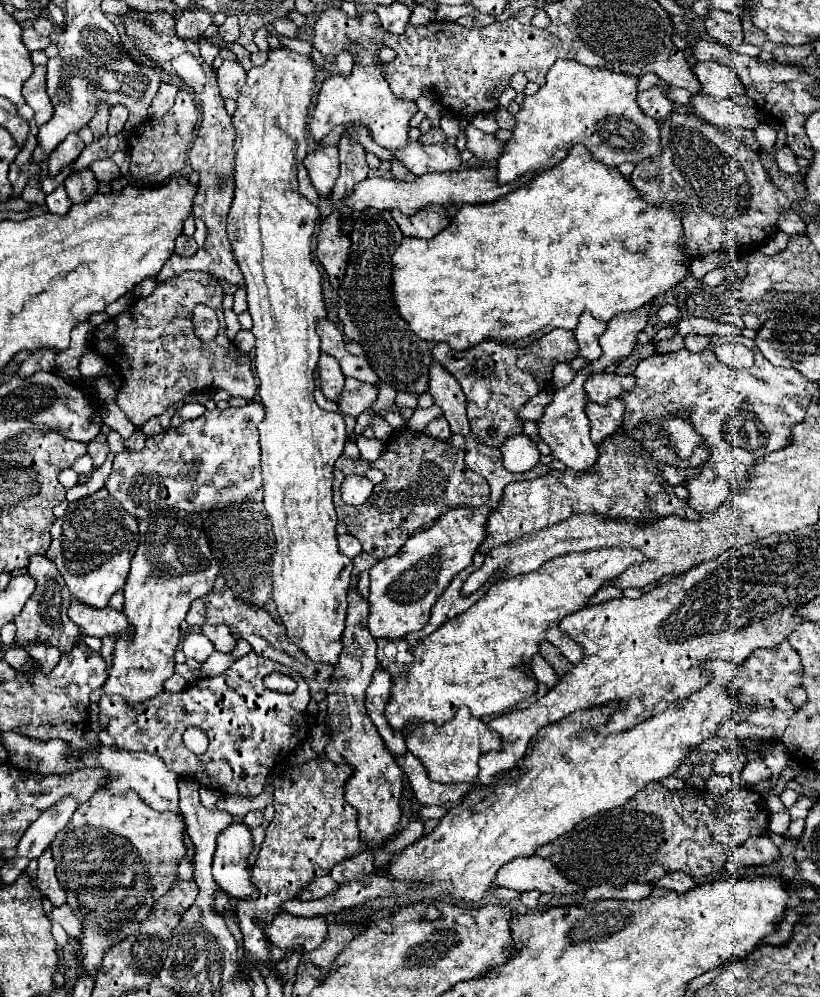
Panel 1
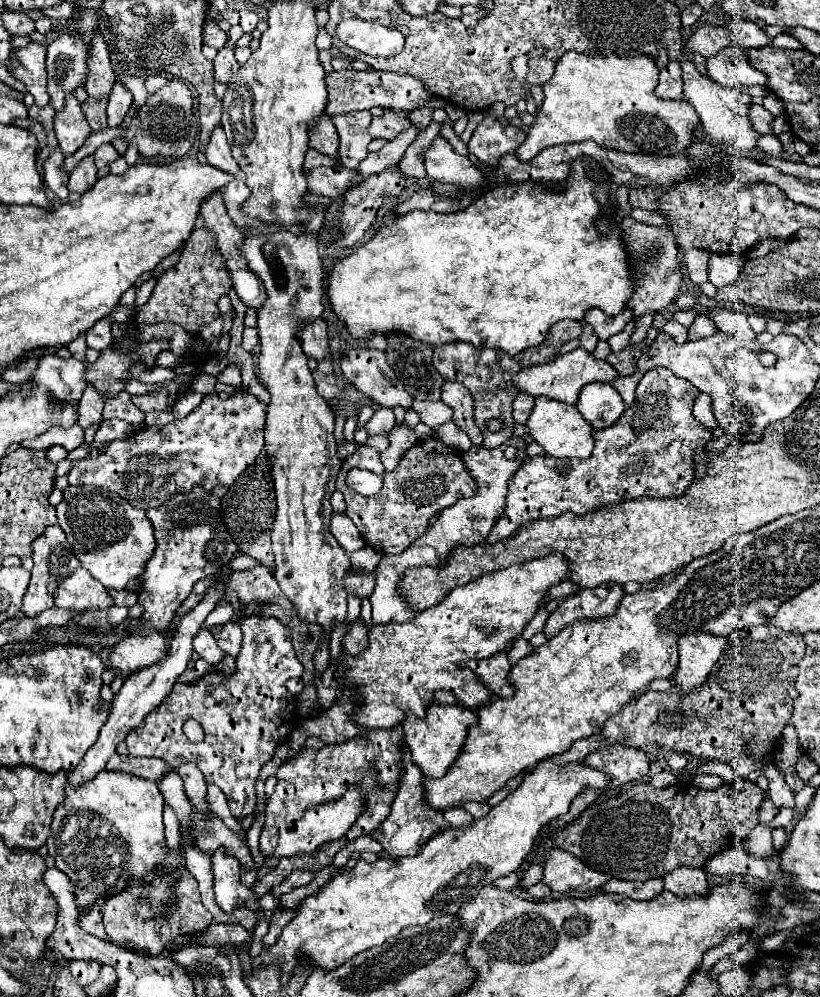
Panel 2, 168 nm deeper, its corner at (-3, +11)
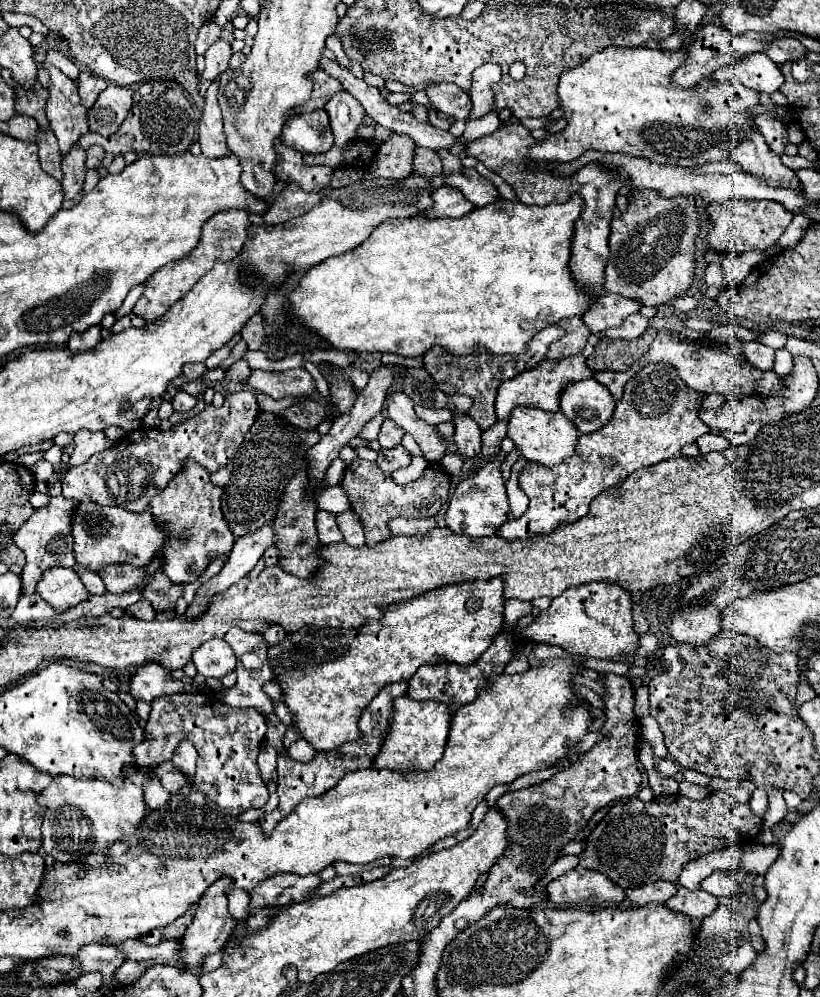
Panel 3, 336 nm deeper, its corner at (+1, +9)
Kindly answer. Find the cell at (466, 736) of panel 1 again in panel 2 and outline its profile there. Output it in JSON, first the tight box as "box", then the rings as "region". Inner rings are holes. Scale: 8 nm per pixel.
{"box":[402,691,478,777],"region":[[[438,691],[436,699],[428,707],[428,713],[424,719],[416,719],[414,715],[410,715],[402,723],[404,741],[412,751],[412,759],[416,761],[416,765],[422,769],[422,773],[426,777],[444,777],[444,773],[450,769],[450,765],[456,761],[456,757],[460,757],[468,729],[472,725],[476,725],[476,721],[478,721],[476,713],[472,709],[458,705],[452,693]]]}

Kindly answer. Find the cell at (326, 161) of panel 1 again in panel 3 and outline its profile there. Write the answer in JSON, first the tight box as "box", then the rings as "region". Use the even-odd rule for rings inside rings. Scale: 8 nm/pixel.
{"box":[280,109,334,153],"region":[[[324,109],[292,115],[280,133],[280,141],[300,153],[324,153],[334,145],[330,119]]]}

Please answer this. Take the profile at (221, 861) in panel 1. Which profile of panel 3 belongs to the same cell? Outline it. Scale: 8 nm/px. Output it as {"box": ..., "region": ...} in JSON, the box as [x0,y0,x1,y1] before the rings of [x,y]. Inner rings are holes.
{"box":[178,877,236,975],"region":[[[222,877],[204,891],[204,895],[198,901],[198,909],[194,913],[190,927],[186,927],[184,935],[180,937],[180,959],[178,959],[178,963],[184,971],[190,971],[192,975],[200,975],[204,957],[222,951],[222,947],[228,943],[228,937],[232,935],[232,931],[236,927],[236,921],[228,913],[228,897],[224,895],[224,889],[228,885],[230,885],[230,879]]]}

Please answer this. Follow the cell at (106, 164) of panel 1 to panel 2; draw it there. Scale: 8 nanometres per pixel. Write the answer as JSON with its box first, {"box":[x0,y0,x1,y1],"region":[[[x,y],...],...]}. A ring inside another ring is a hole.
{"box":[94,143,120,169],"region":[[[106,143],[106,145],[100,145],[98,149],[96,149],[96,153],[94,153],[94,159],[96,159],[96,167],[100,169],[100,167],[106,167],[106,165],[110,165],[112,161],[116,161],[120,157],[120,153],[110,145],[110,143]]]}

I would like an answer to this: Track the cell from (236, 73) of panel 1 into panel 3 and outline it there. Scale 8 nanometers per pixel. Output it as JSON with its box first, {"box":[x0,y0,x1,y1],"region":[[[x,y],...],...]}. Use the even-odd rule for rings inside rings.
{"box":[202,39,232,79],"region":[[[218,39],[208,51],[206,51],[206,69],[202,73],[204,79],[216,79],[228,69],[230,57],[232,57],[232,45],[226,39]]]}

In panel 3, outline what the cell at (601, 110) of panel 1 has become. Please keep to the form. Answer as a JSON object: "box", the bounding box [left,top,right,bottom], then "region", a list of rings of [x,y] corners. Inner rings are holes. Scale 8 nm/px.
{"box":[530,47,760,167],"region":[[[606,47],[594,53],[588,61],[578,67],[572,67],[560,75],[558,95],[564,117],[568,119],[566,129],[560,135],[552,135],[542,139],[538,145],[530,149],[530,159],[534,161],[560,161],[570,163],[578,159],[584,151],[608,151],[608,153],[626,153],[650,159],[660,165],[676,165],[676,167],[696,167],[712,161],[732,159],[732,151],[738,147],[742,139],[748,139],[752,131],[756,131],[752,109],[760,105],[758,93],[746,89],[736,81],[712,81],[708,89],[694,85],[690,89],[676,87],[672,83],[672,73],[684,63],[686,51],[662,51],[648,47]]]}

